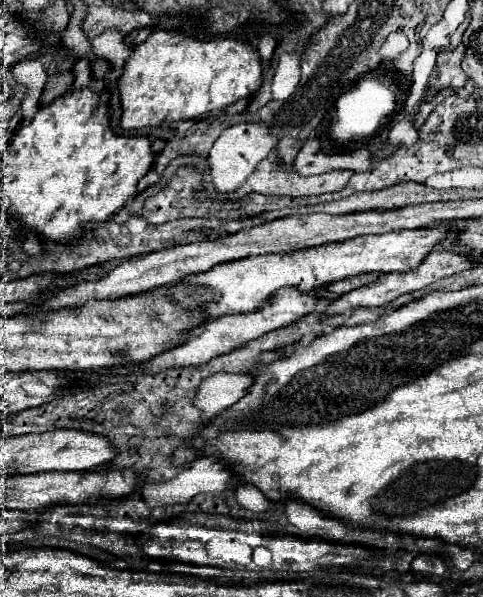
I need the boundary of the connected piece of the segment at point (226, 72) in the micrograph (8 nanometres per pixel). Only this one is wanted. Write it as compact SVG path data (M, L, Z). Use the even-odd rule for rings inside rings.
M153 30L147 40L133 48L129 60L125 62L123 74L119 78L119 100L121 100L121 128L141 130L145 126L171 126L181 120L199 120L211 110L223 110L241 98L253 96L263 82L261 58L255 48L231 40L197 40L183 32Z

